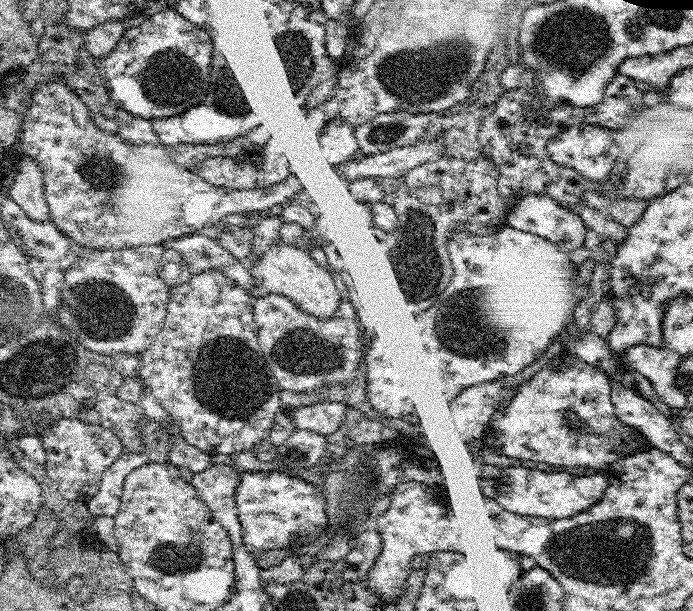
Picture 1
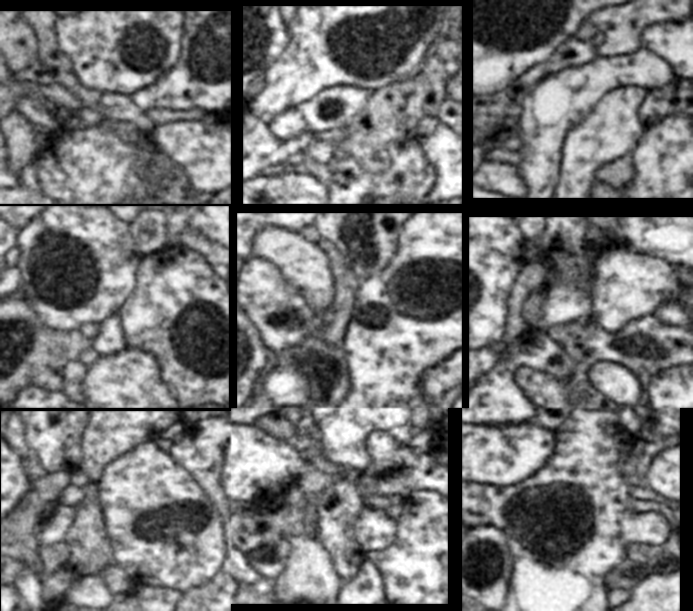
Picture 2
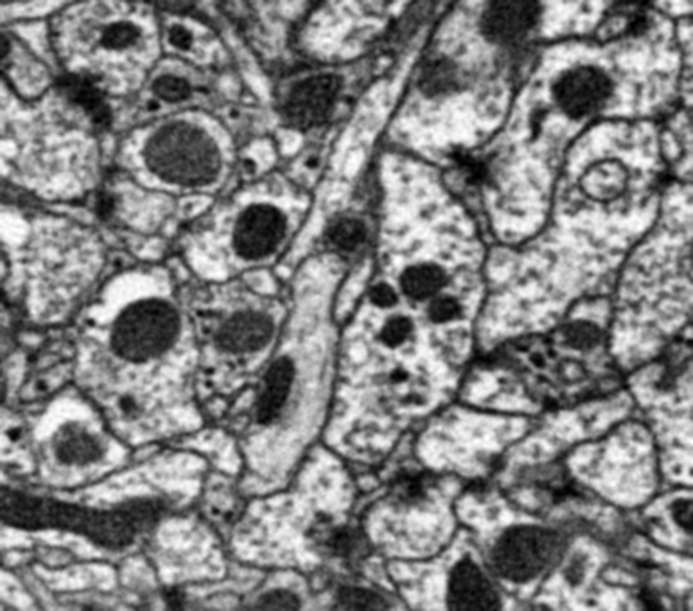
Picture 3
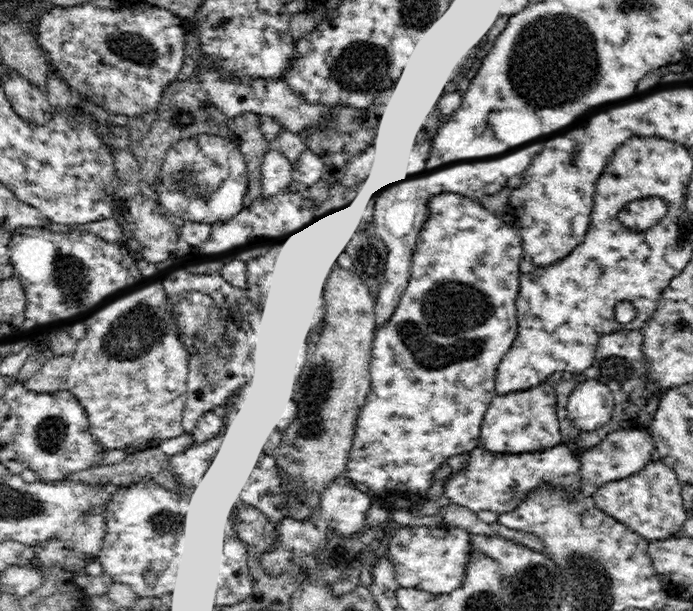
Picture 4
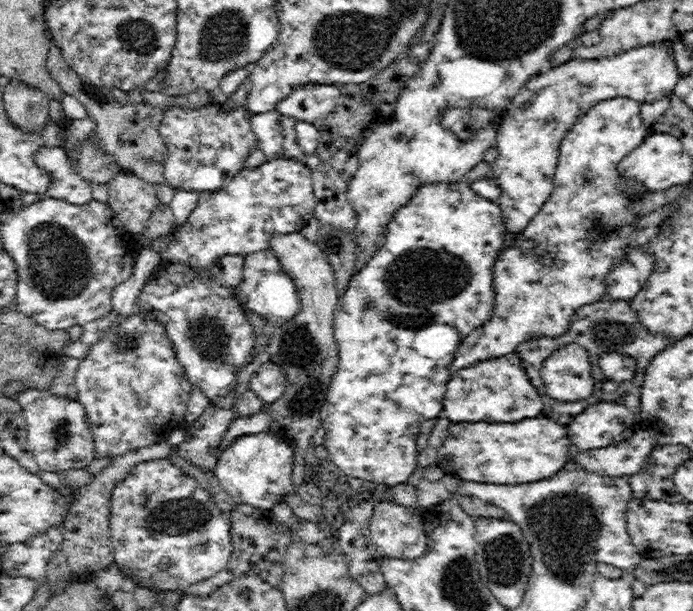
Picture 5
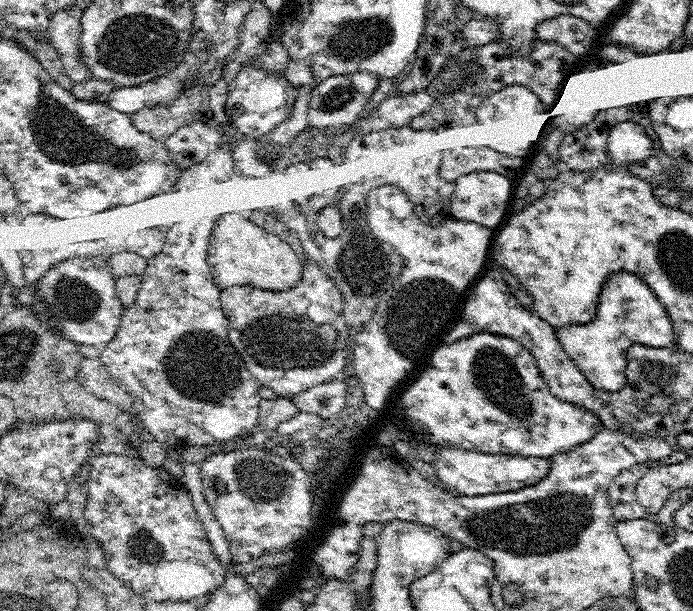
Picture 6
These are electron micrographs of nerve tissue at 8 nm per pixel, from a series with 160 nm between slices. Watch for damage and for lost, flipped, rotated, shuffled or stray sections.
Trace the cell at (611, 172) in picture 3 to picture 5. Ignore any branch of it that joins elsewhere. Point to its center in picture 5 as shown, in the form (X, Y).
(661, 163)

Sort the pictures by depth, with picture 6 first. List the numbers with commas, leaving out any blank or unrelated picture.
6, 1, 2, 5, 4, 3

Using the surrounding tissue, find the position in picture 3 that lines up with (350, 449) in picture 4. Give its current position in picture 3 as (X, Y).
(322, 420)

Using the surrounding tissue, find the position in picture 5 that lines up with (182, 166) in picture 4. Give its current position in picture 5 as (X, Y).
(170, 140)

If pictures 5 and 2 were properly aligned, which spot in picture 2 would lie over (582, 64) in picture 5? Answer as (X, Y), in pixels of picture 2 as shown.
(593, 58)

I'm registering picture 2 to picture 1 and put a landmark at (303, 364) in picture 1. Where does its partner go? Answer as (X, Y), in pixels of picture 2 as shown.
(289, 328)

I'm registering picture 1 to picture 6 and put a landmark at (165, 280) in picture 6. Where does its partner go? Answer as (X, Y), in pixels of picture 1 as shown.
(200, 289)

